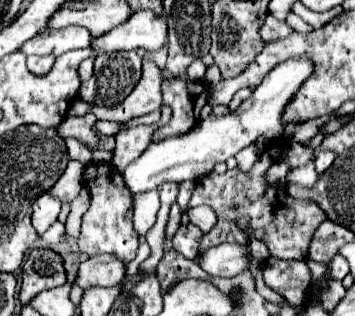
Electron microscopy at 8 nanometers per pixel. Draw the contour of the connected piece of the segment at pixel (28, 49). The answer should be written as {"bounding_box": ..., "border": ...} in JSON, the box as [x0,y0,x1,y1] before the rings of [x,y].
{"bounding_box":[21,26,93,56],"border":[[[67,26],[61,30],[45,30],[43,34],[37,34],[35,38],[31,38],[31,42],[25,42],[25,46],[21,46],[21,50],[29,56],[29,54],[53,54],[53,56],[61,56],[69,50],[79,50],[79,48],[87,48],[91,44],[93,36],[89,34],[89,30],[81,28],[81,26]]]}

